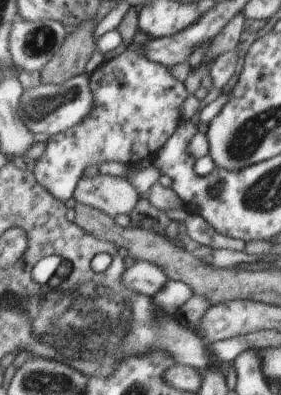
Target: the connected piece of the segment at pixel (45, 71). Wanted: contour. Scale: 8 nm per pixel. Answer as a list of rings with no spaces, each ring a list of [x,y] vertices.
[[[87,22],[66,35],[60,51],[41,69],[42,84],[63,84],[86,72],[86,65],[96,51],[94,33],[95,27]]]

